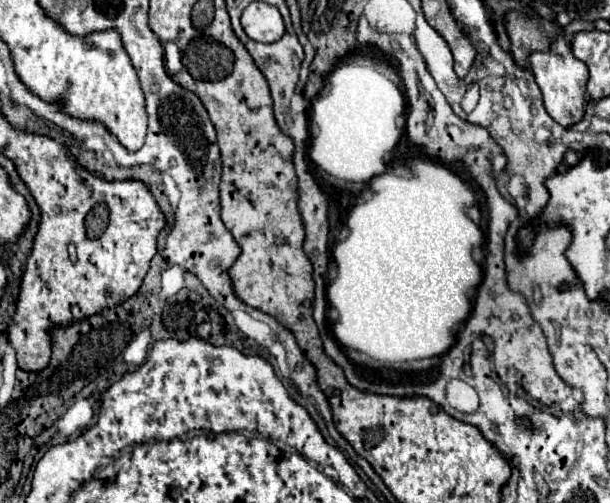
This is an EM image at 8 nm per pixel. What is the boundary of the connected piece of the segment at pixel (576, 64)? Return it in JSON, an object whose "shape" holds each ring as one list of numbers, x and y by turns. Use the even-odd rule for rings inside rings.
{"shape":[[559,37,549,53,531,53,531,71,535,75,535,81,543,93,543,105,547,113,563,127,571,127,579,123,585,115,585,85,587,85,587,65,573,57,571,47]]}

